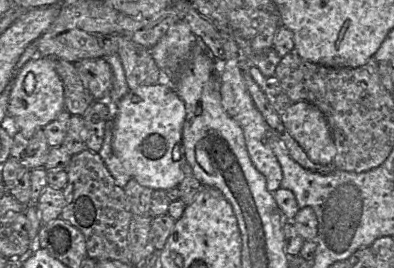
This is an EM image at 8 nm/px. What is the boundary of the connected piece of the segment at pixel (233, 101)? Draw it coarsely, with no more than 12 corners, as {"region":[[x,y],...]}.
{"region":[[237,59],[217,63],[225,111],[244,133],[269,192],[281,165],[268,143],[272,128],[255,106]]}

